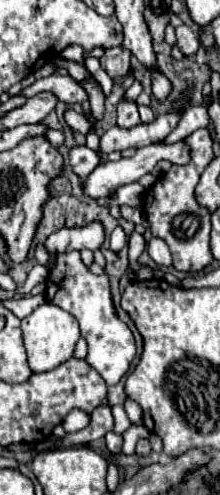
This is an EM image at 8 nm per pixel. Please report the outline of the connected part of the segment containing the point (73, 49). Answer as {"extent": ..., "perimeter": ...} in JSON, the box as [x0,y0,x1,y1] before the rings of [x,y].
{"extent":[62,46,84,64],"perimeter":[[[68,46],[68,48],[64,48],[62,56],[64,56],[66,60],[76,62],[76,64],[84,64],[84,50],[82,50],[80,46]]]}

